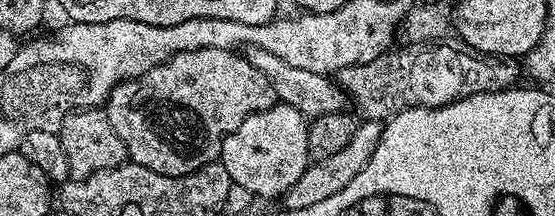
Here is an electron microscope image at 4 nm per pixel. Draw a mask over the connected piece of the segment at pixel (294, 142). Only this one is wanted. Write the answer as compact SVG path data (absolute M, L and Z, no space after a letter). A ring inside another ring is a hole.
M276 103L260 113L249 115L237 131L233 131L223 140L221 160L225 171L229 171L232 182L245 187L256 198L282 198L283 193L301 175L309 164L309 139L307 127L309 121L301 115L299 109L291 105Z

